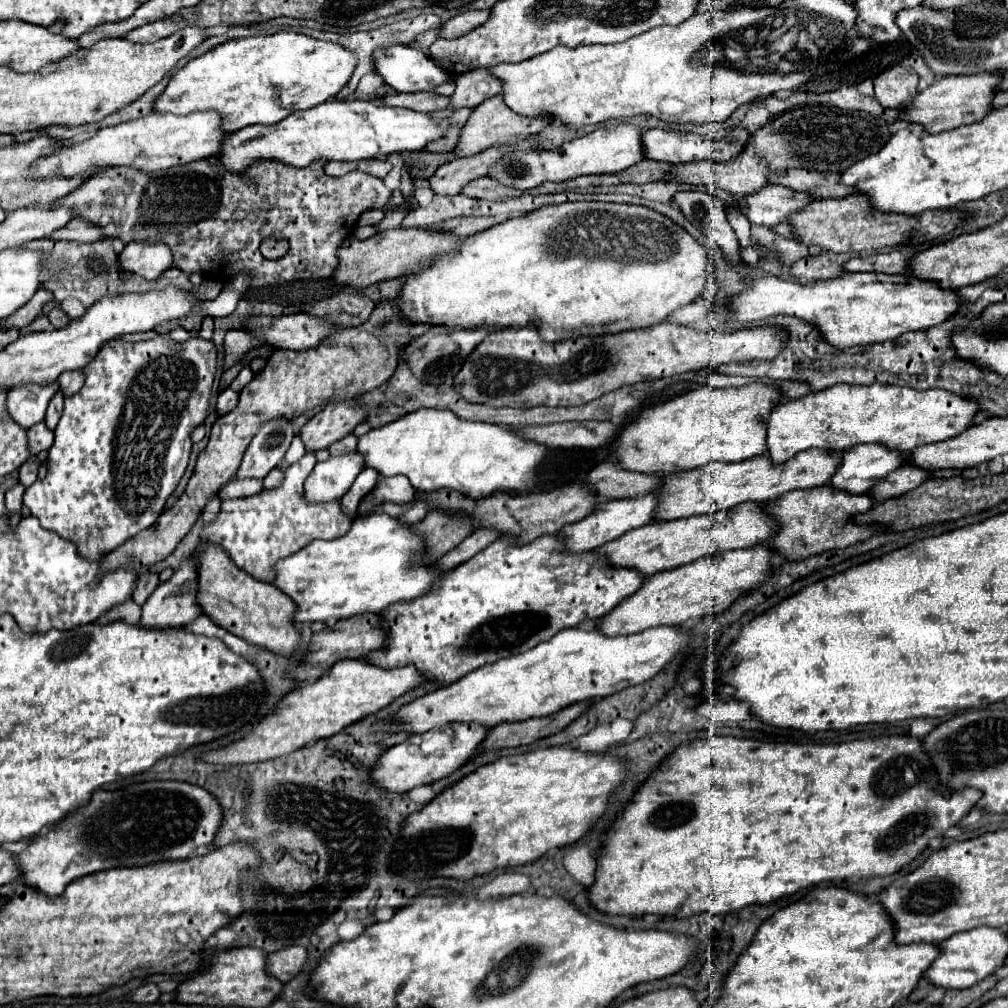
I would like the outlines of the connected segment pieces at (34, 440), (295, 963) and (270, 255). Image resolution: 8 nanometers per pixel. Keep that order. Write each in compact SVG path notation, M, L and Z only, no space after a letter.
M37 422L35 426L31 426L27 430L27 438L29 438L29 446L33 454L39 454L41 450L49 450L53 444L53 430L49 430L45 426L45 422Z
M289 946L271 954L269 972L277 976L281 982L289 982L303 970L307 960L309 960L309 950L305 946Z
M265 238L261 242L261 254L269 260L276 260L283 257L289 249L289 244L287 240L279 240L279 238Z

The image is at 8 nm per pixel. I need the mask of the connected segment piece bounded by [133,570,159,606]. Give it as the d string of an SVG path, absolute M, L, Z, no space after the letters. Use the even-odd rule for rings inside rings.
M145 570L139 576L139 580L137 580L137 590L135 590L133 600L141 606L149 598L149 594L155 590L157 584L159 584L159 574L157 572L151 572L151 570Z

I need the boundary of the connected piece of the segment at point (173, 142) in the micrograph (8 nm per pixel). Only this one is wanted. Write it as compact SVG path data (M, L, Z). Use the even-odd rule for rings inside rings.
M215 110L193 112L187 116L151 112L143 118L119 126L101 128L93 138L85 142L71 144L47 158L39 158L35 164L35 176L49 176L53 172L61 176L73 176L87 172L91 166L97 168L133 166L145 172L155 172L177 164L189 164L195 160L217 156L225 136L227 132L223 130L223 118Z

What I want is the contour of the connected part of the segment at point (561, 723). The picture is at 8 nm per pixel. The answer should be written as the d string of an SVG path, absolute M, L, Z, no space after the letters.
M593 700L571 704L551 716L545 718L529 718L523 722L505 722L491 730L491 734L483 742L483 750L487 748L511 748L511 746L523 746L531 744L539 738L551 736L561 732L565 726L569 726L573 720L577 720L581 714L585 714L593 706Z

